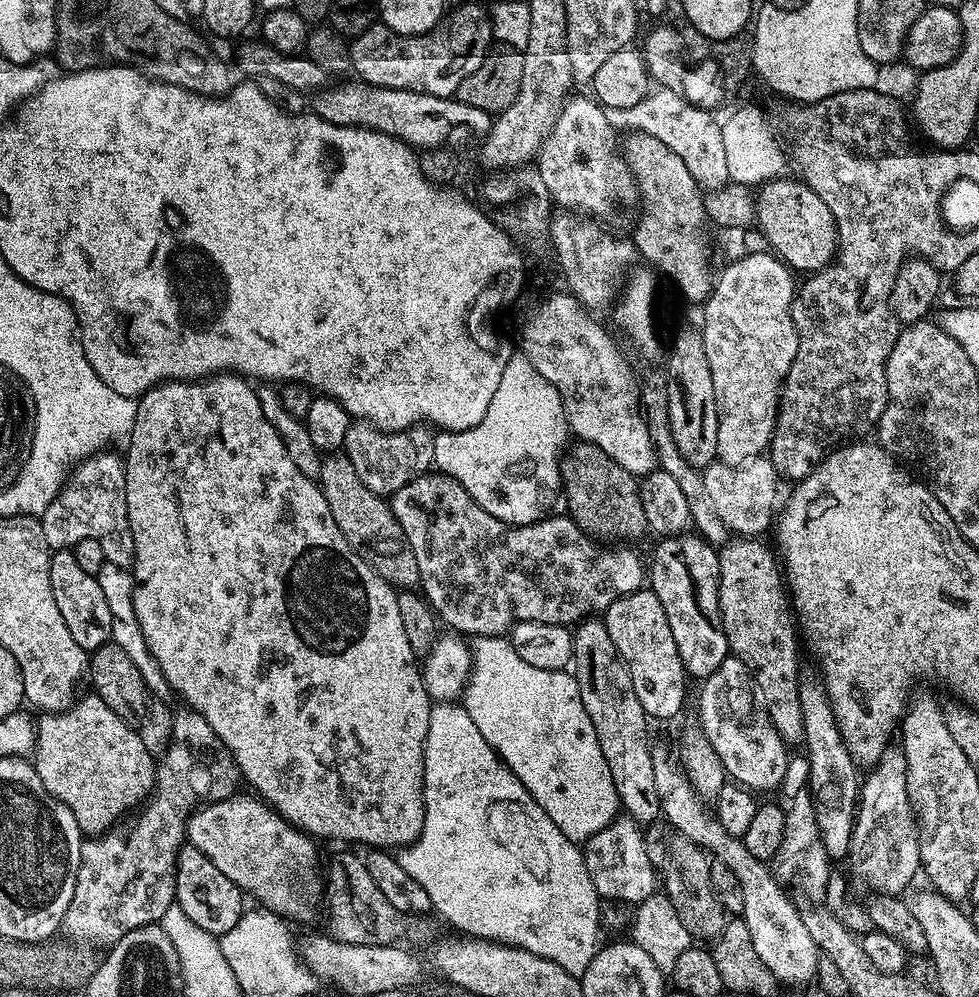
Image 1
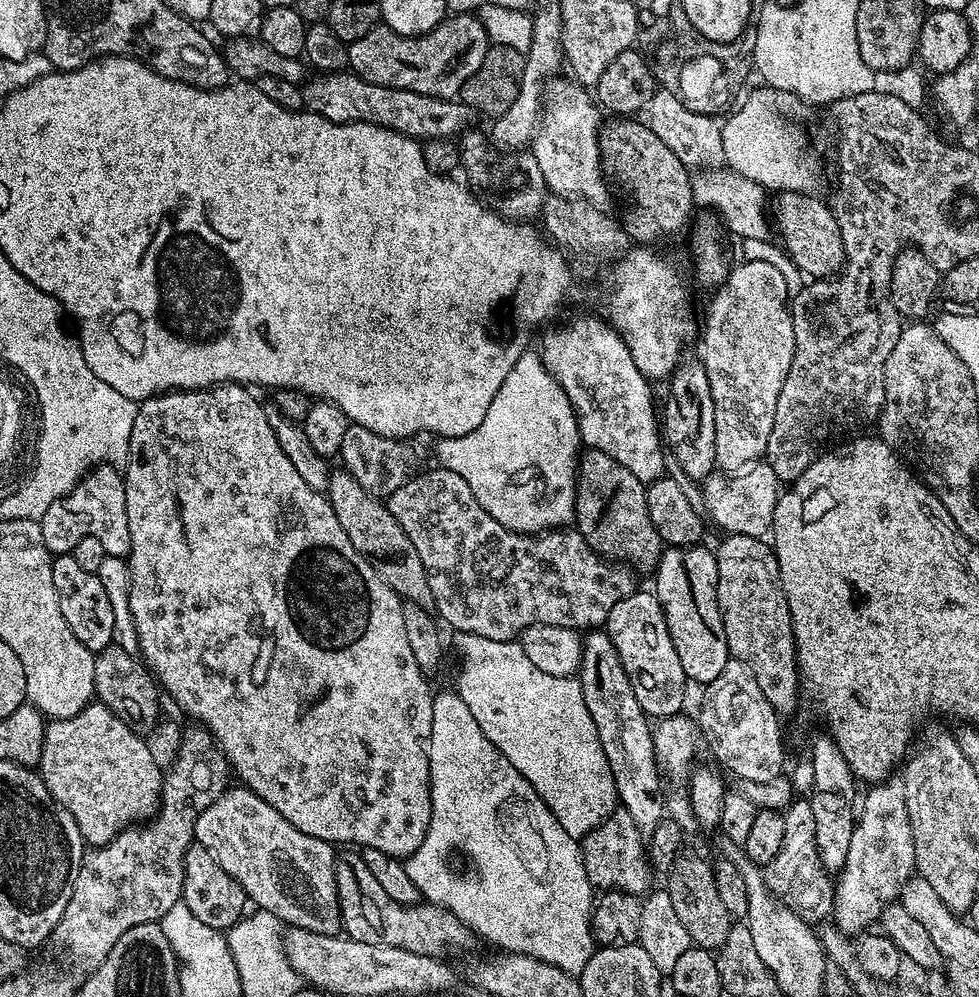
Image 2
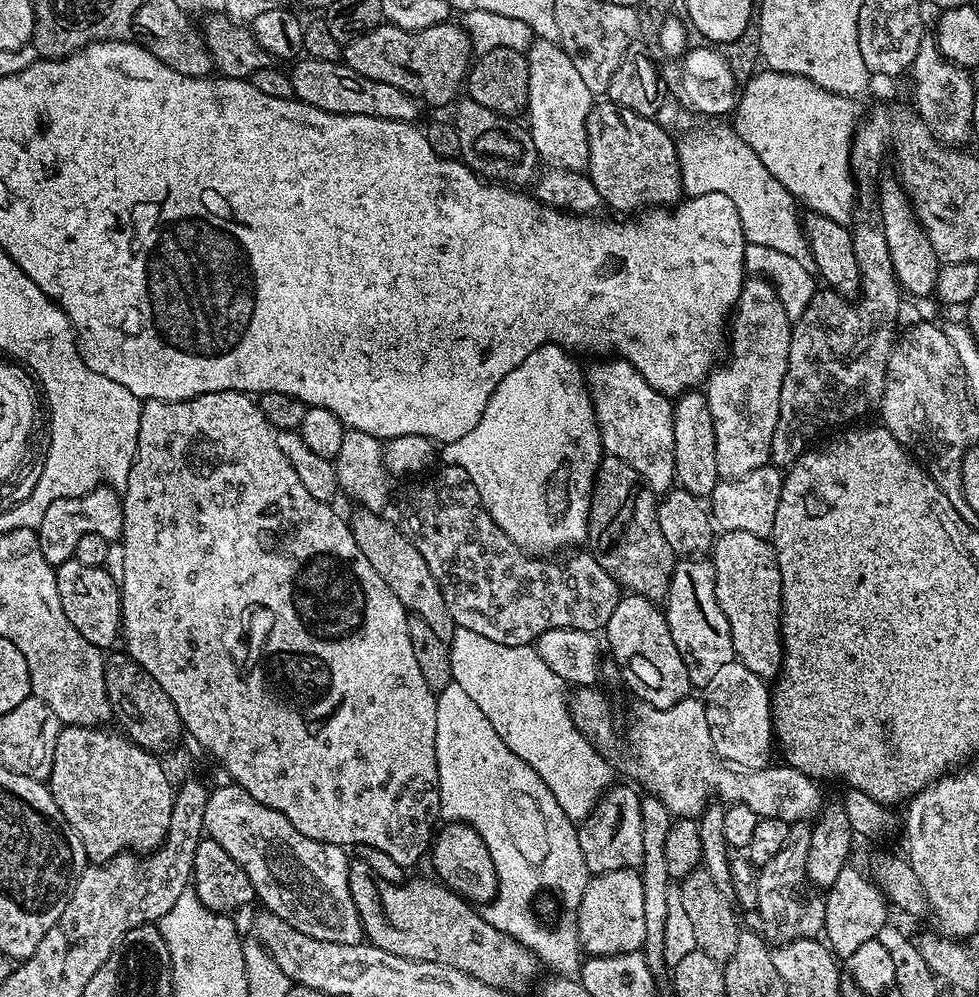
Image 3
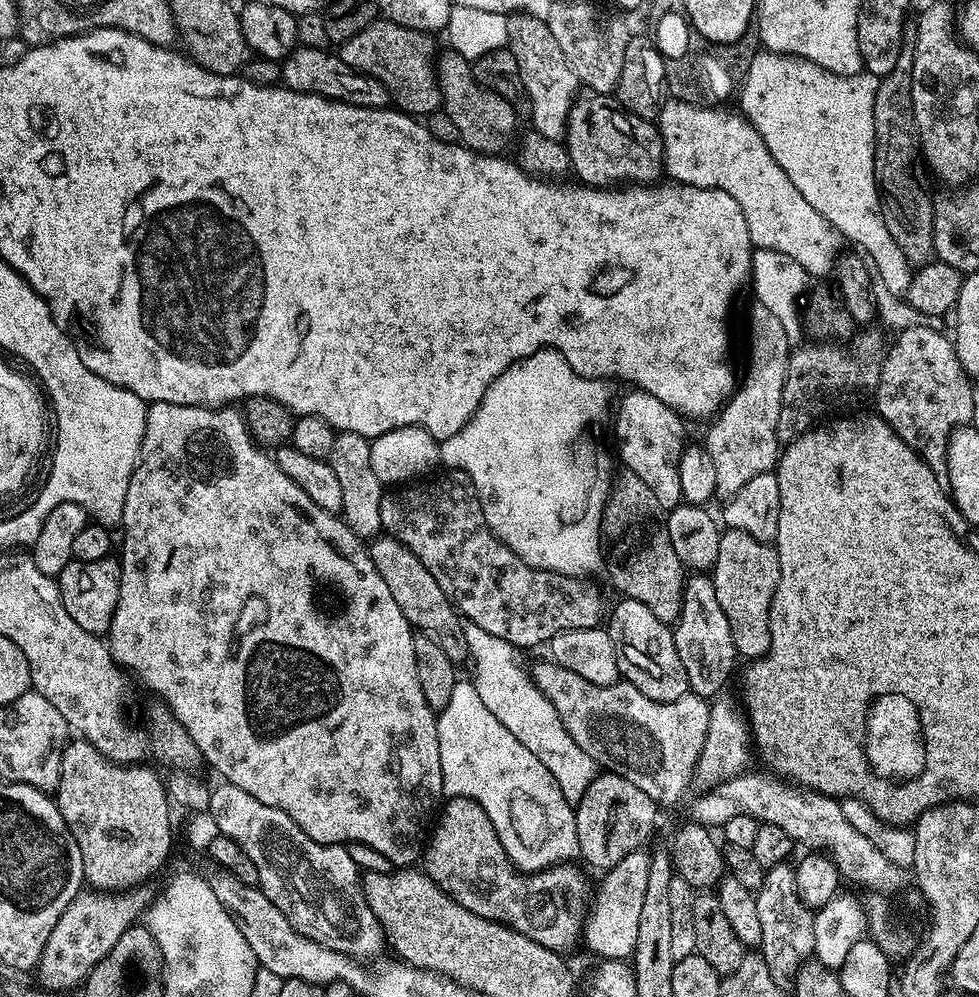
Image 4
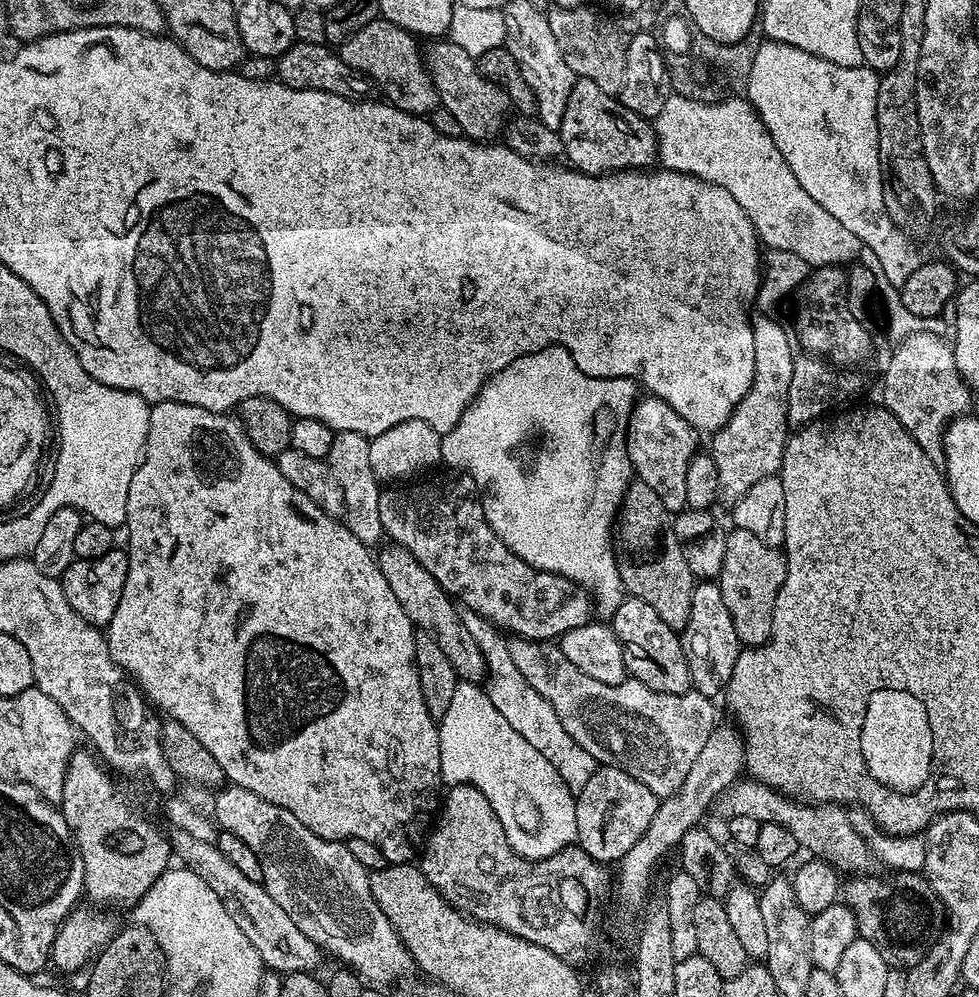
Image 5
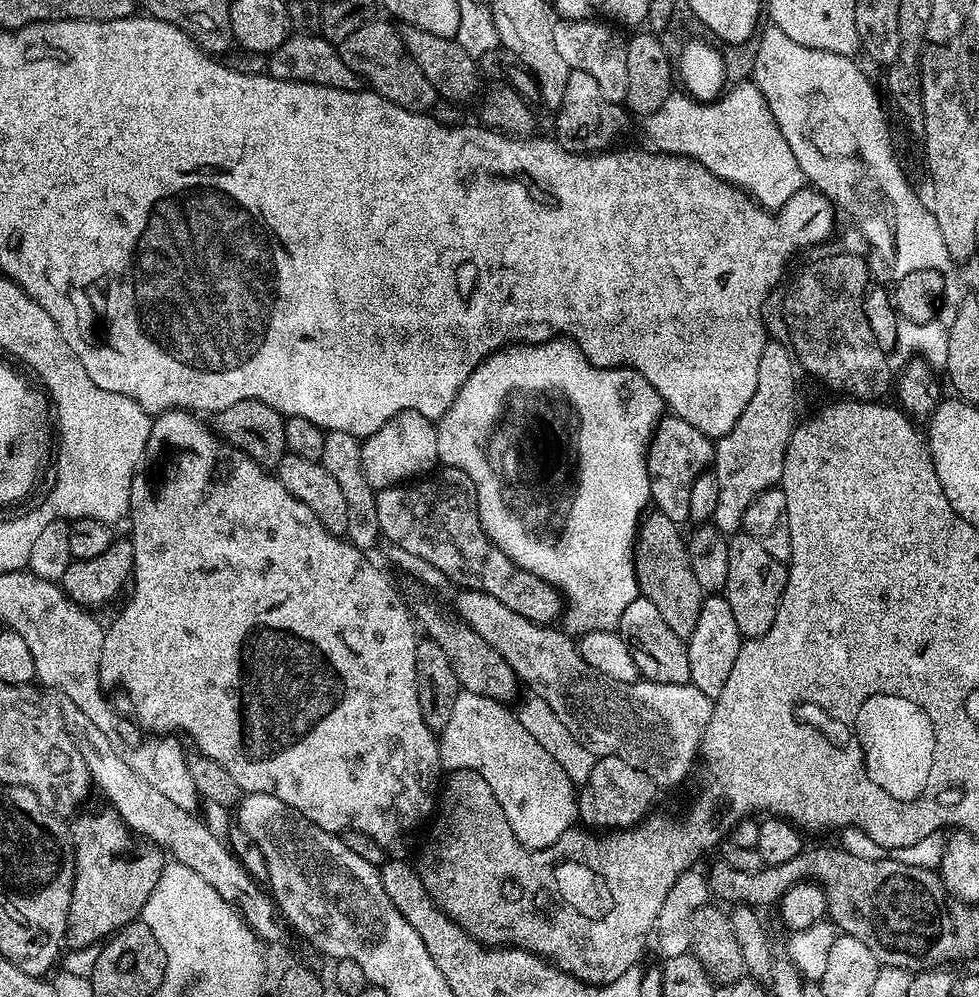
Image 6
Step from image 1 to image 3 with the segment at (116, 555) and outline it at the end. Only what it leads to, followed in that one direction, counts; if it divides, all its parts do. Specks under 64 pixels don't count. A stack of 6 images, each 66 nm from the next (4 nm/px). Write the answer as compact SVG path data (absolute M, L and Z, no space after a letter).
M101 486L74 498L50 502L38 529L40 553L46 562L58 566L74 557L74 546L82 534L102 534L108 541L119 541L124 534L124 502L121 493L111 486Z

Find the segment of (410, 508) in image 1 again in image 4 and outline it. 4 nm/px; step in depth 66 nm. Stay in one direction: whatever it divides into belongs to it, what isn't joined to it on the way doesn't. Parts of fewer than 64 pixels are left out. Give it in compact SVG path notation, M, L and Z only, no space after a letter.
M440 470L407 484L389 487L382 498L380 513L381 529L418 554L418 562L434 574L434 582L442 586L446 598L450 598L452 607L461 617L487 633L505 639L517 650L547 645L558 633L572 628L599 628L605 619L604 596L592 578L531 568L488 529L472 479L465 472Z

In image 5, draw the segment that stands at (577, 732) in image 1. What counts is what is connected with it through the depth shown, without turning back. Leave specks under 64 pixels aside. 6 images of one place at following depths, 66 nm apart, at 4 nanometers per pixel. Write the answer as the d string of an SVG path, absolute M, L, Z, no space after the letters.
M464 608L459 613L463 626L470 631L470 636L483 652L488 675L486 691L494 710L498 710L498 714L502 714L502 718L506 718L506 722L510 722L510 726L514 726L514 730L518 730L518 734L522 734L522 738L526 738L526 742L530 742L530 746L534 746L534 750L538 750L538 754L542 754L542 758L546 758L546 762L550 762L558 774L562 774L562 782L566 782L572 793L580 792L582 786L590 782L590 774L597 770L596 759L586 754L586 750L582 750L582 746L578 746L578 742L566 734L566 726L558 722L554 706L550 706L550 702L546 702L546 698L542 698L542 694L538 694L538 690L526 682L510 656L507 639L498 633L496 626L474 611Z

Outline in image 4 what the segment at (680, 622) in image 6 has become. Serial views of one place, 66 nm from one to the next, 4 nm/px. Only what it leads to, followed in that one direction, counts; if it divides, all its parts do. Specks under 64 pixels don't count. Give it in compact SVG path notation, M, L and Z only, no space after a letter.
M627 470L621 471L621 476L617 475L611 481L611 491L604 501L604 516L600 519L600 535L606 548L606 568L608 564L608 580L621 593L621 597L633 600L634 602L642 602L642 606L647 606L654 614L654 618L658 618L662 623L669 626L675 625L677 617L680 616L680 606L682 604L682 594L684 593L684 581L686 579L686 569L681 564L678 554L674 554L674 546L670 542L670 534L668 533L668 525L665 517L662 515L662 509L658 506L658 498L654 498L654 490L650 490L650 486L646 486L646 482L642 482L642 478L638 478L638 474Z

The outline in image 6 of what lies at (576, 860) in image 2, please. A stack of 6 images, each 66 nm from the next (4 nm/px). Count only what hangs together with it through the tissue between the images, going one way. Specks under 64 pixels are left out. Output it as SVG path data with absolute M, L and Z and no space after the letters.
M461 690L454 698L454 710L450 710L450 722L439 733L440 763L445 769L465 768L474 770L486 778L486 786L494 790L510 830L531 850L545 848L573 827L578 820L578 792L572 780L566 778L566 770L526 734L519 719L507 712L501 701L482 698Z

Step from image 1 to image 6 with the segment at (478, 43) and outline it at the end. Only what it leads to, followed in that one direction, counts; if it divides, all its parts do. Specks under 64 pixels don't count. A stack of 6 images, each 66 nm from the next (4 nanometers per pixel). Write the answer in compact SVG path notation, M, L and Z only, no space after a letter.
M374 18L366 26L358 26L350 38L341 42L338 51L342 62L346 62L346 66L350 66L350 70L354 70L354 74L382 98L411 112L427 113L437 102L436 90L407 53L397 27L387 19L384 20Z

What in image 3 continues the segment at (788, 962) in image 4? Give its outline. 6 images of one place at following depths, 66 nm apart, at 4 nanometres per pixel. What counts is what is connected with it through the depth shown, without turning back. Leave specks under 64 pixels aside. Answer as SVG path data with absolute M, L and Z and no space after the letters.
M797 822L791 825L788 844L766 866L756 873L757 904L755 911L781 937L781 941L806 940L823 933L826 918L826 902L821 889L810 882L806 874L806 850L810 850L812 833L809 825Z

